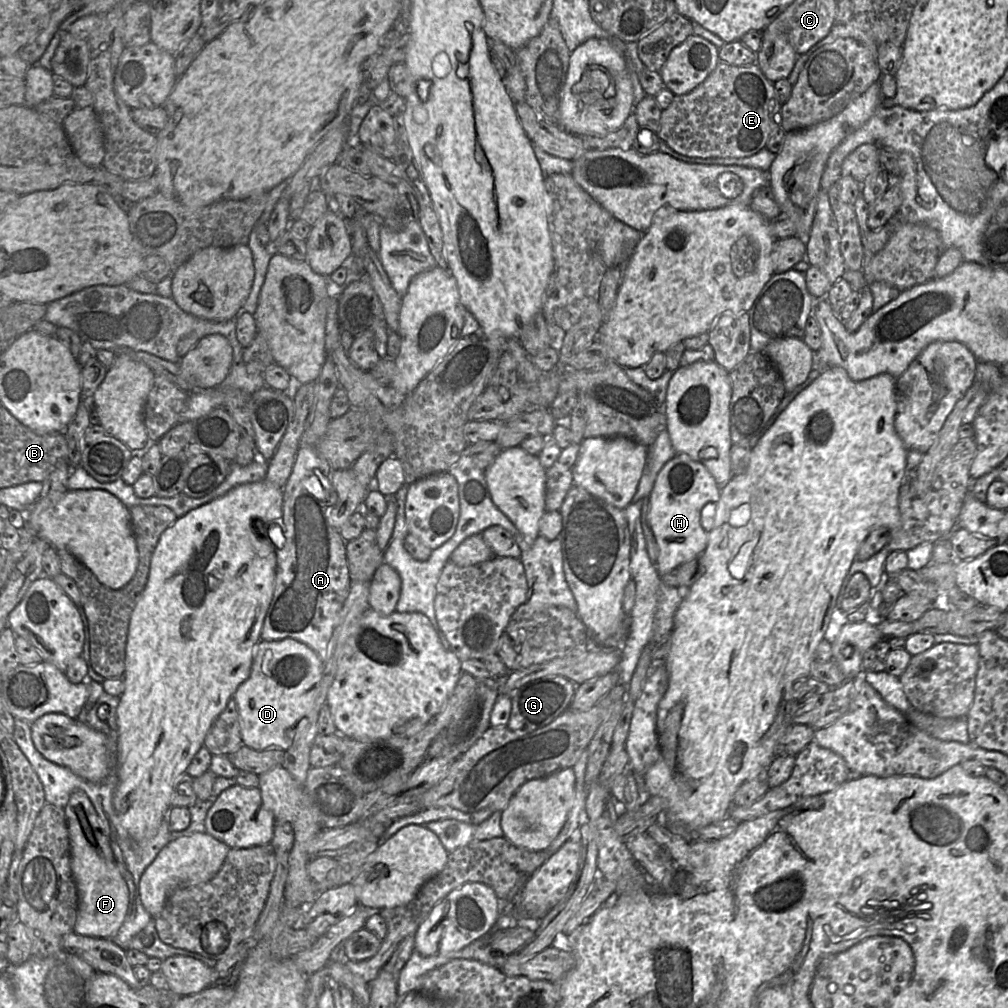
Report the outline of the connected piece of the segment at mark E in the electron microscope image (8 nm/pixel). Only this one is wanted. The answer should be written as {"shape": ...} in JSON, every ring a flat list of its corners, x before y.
{"shape":[[720,61,696,89,684,95,675,95,671,105,662,111,658,136,672,150,688,157,749,157,766,148,770,136,781,128,781,107,774,82,765,77,758,65,733,66]]}

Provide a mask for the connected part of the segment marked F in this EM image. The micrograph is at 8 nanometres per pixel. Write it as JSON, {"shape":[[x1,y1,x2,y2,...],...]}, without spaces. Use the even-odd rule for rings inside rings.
{"shape":[[75,790,63,808,70,841,70,866,78,892,78,913,74,933,96,938,112,938,122,926,129,907,129,889,111,847,111,837,103,830,94,805,82,790]]}

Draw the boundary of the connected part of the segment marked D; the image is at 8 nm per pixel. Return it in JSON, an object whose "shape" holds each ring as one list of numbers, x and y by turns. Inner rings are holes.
{"shape":[[291,638,283,640,260,640,254,651,250,676,236,690,236,700,243,744,255,750,281,749,287,751,292,745,296,728,312,708,316,690,322,677,324,663,306,644]]}

